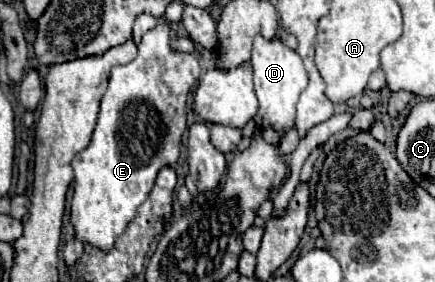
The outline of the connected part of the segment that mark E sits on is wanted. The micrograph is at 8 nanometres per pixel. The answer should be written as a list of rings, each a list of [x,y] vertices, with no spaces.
[[[159,23],[155,29],[147,31],[139,43],[139,53],[137,57],[127,63],[127,65],[119,65],[119,67],[113,67],[111,69],[111,75],[109,75],[109,87],[101,99],[101,111],[99,111],[99,117],[97,117],[97,125],[95,125],[95,131],[93,131],[93,137],[91,137],[91,143],[87,149],[79,151],[75,157],[73,157],[73,169],[75,169],[75,183],[73,183],[73,199],[71,199],[71,223],[75,227],[75,237],[81,241],[81,243],[89,243],[101,251],[111,251],[117,237],[125,231],[127,223],[135,217],[137,213],[137,207],[147,199],[153,183],[155,183],[155,177],[159,173],[161,167],[165,165],[175,165],[177,159],[179,159],[179,145],[181,145],[181,135],[185,131],[185,105],[187,105],[187,93],[189,89],[195,85],[195,81],[199,79],[199,63],[193,55],[189,53],[177,53],[169,47],[169,39],[177,35],[167,23]]]

